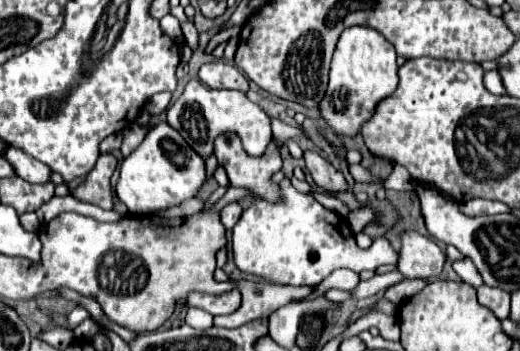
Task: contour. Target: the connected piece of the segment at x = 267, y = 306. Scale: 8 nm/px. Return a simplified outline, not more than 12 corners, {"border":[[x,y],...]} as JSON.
{"border":[[237,281],[242,301],[217,327],[240,327],[305,299],[313,289]]}

